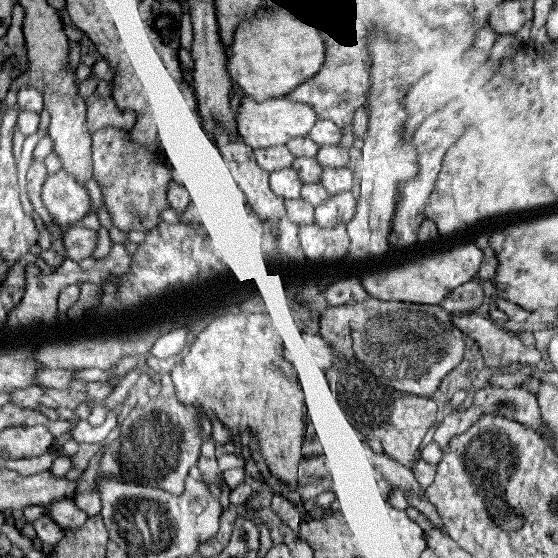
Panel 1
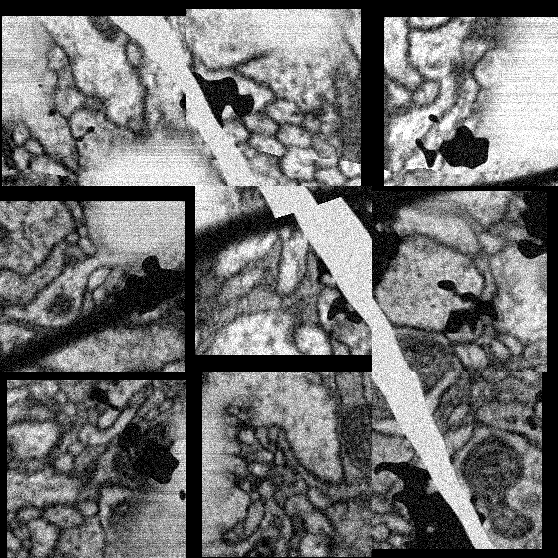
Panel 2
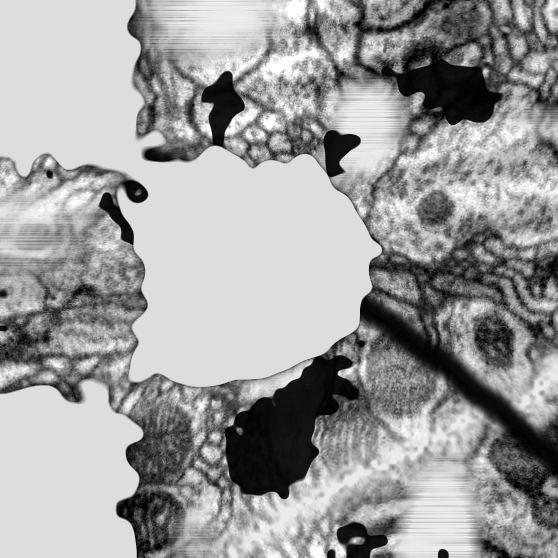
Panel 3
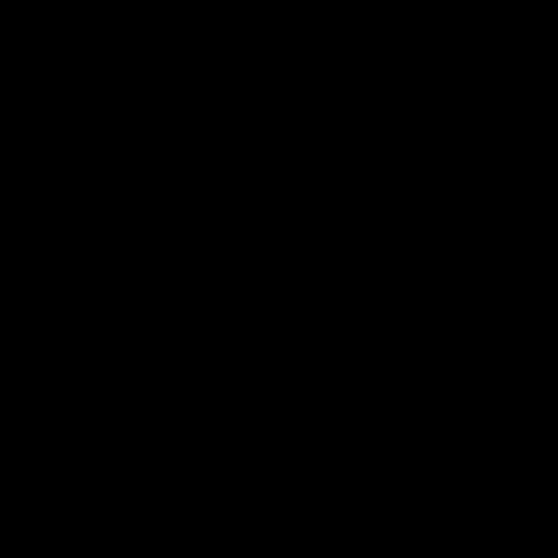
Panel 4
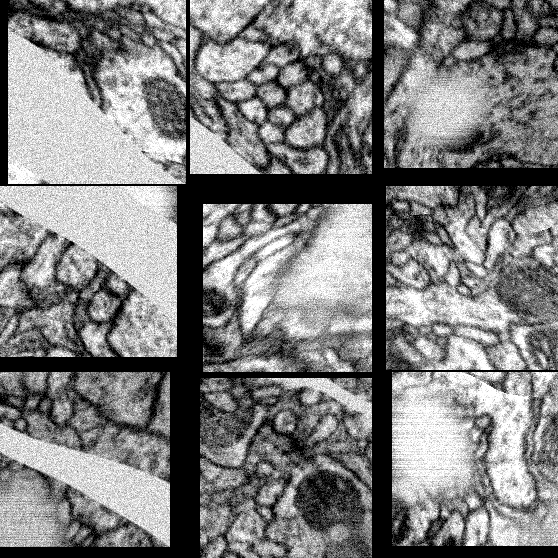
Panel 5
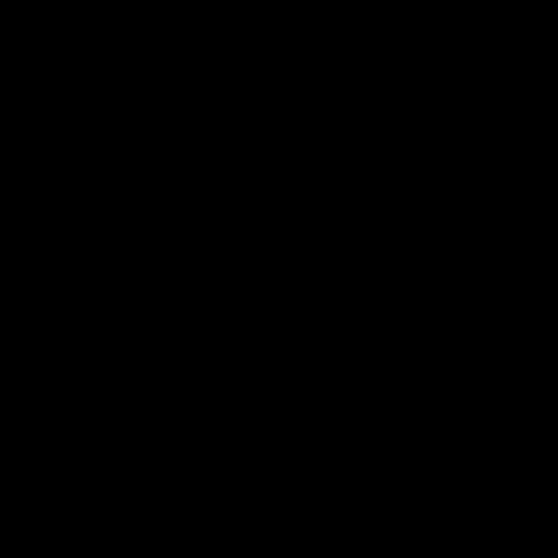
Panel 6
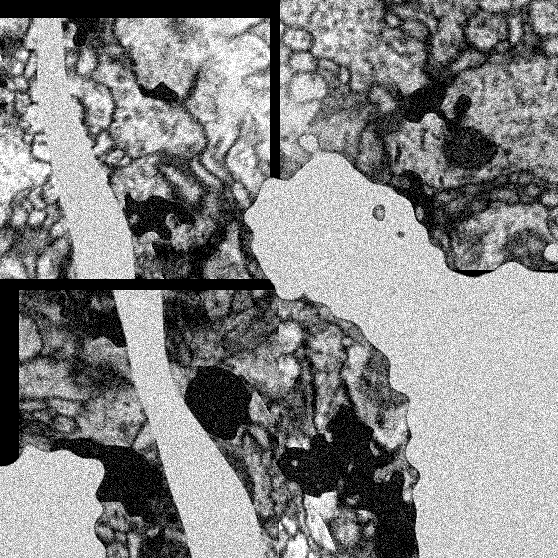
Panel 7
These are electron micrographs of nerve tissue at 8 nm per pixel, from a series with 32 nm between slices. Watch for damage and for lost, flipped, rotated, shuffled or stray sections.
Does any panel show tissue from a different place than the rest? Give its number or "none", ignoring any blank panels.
none

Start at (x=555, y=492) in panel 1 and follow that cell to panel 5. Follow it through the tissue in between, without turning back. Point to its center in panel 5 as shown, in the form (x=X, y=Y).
(x=341, y=541)

